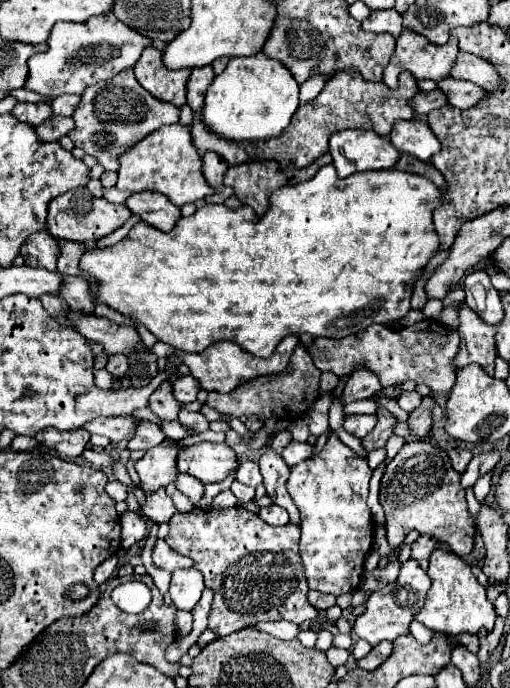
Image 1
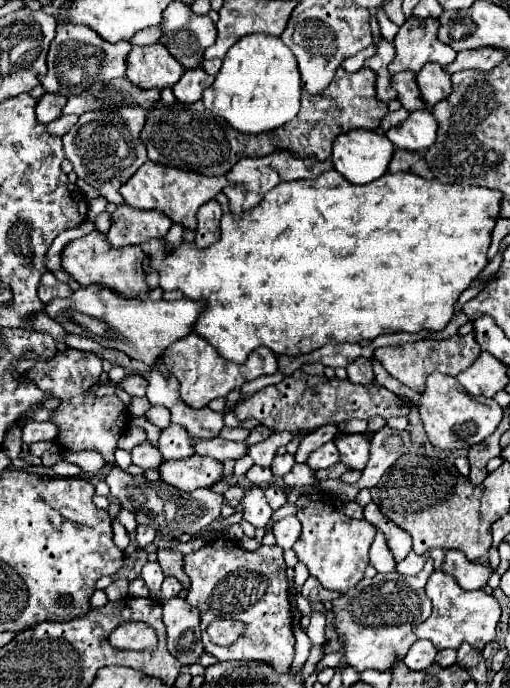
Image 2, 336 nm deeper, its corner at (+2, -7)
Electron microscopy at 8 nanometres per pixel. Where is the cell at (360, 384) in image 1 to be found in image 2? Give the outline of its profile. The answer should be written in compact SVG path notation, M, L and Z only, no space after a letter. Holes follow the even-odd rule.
M329 422L329 424L321 426L321 428L317 428L315 432L307 434L307 436L301 440L301 444L299 444L299 450L297 450L297 454L295 454L295 460L297 460L297 462L305 462L307 456L309 456L313 450L317 450L319 446L331 442L331 440L337 436L337 432L339 432L339 424Z

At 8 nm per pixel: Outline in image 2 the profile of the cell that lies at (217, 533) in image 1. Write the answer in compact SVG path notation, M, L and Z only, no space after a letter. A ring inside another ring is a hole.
M217 538L207 542L197 552L183 558L183 570L191 578L191 588L185 596L201 612L201 632L205 652L217 660L265 660L279 672L287 672L293 662L295 636L291 626L291 604L289 604L289 582L285 576L287 564L283 560L283 548L259 546L247 552L239 542L231 538ZM217 618L241 620L247 624L247 634L235 640L231 646L217 646L207 636L209 622Z

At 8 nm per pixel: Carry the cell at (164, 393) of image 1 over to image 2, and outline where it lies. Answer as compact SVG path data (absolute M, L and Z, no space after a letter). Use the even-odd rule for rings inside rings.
M149 440L139 444L139 446L135 446L131 450L131 456L133 456L133 464L137 464L141 468L157 468L163 462L159 450Z

